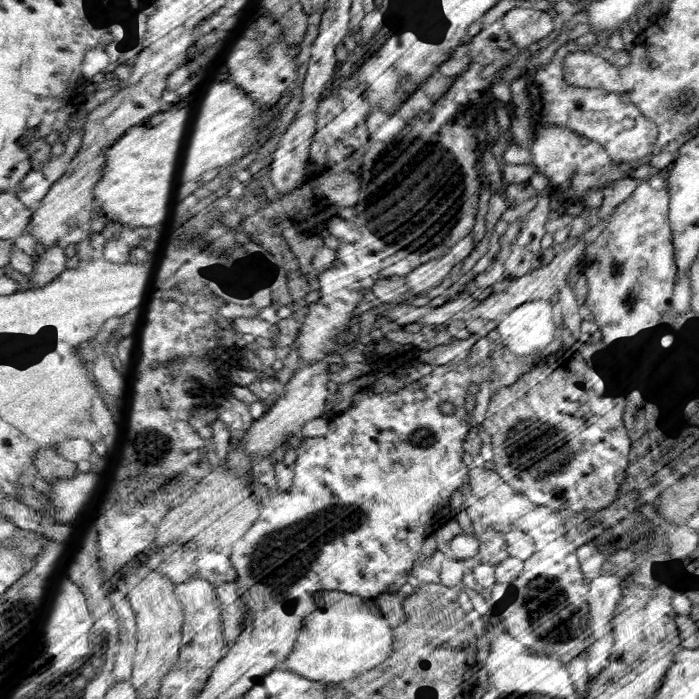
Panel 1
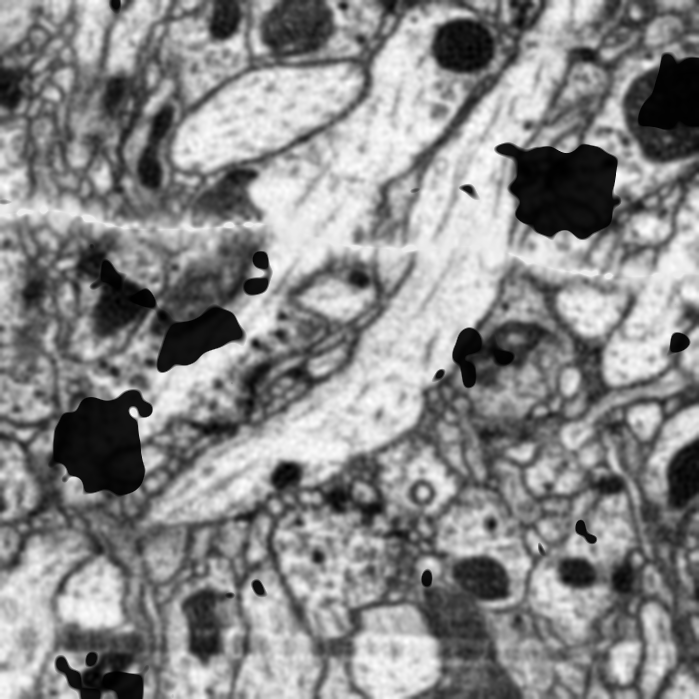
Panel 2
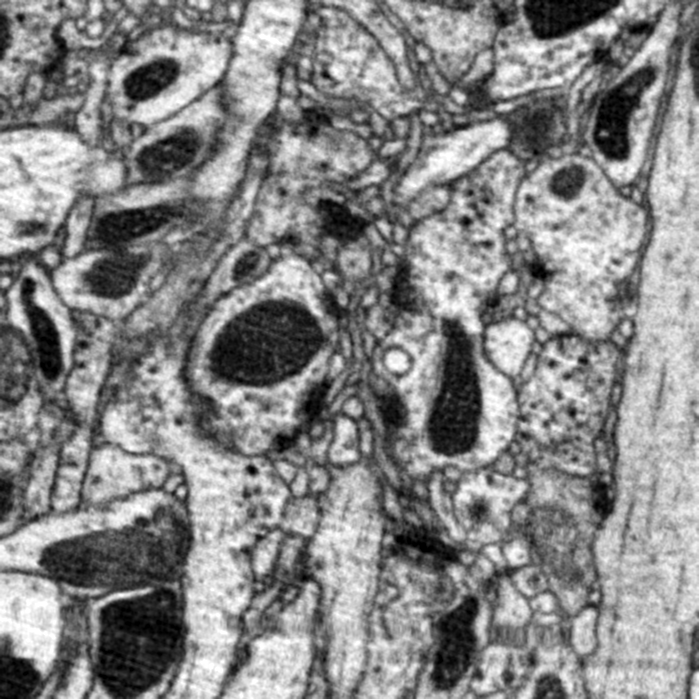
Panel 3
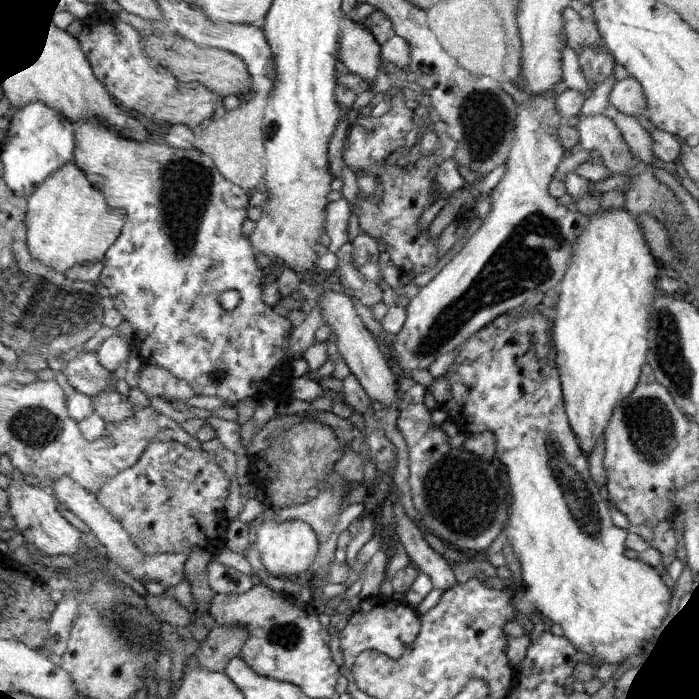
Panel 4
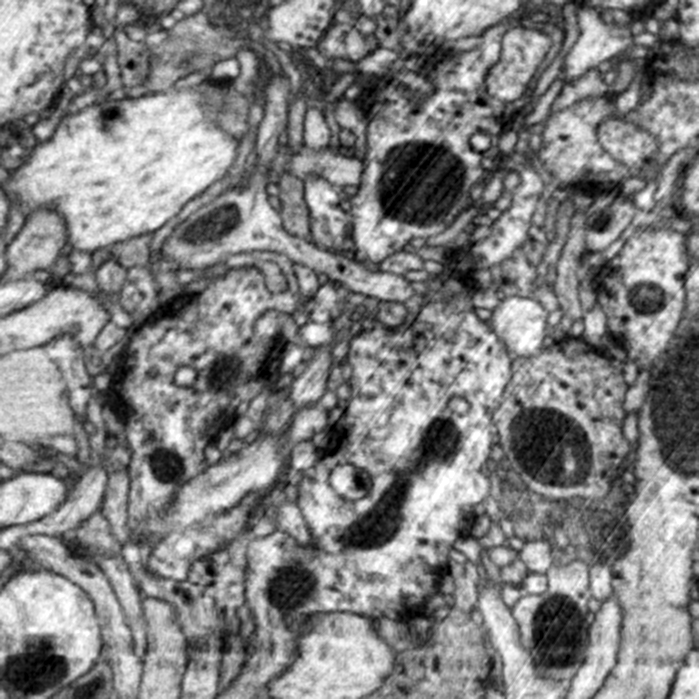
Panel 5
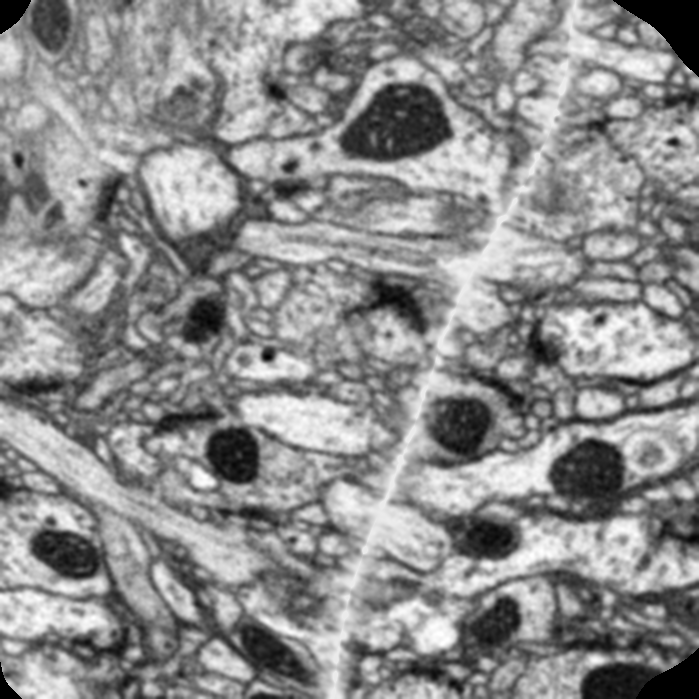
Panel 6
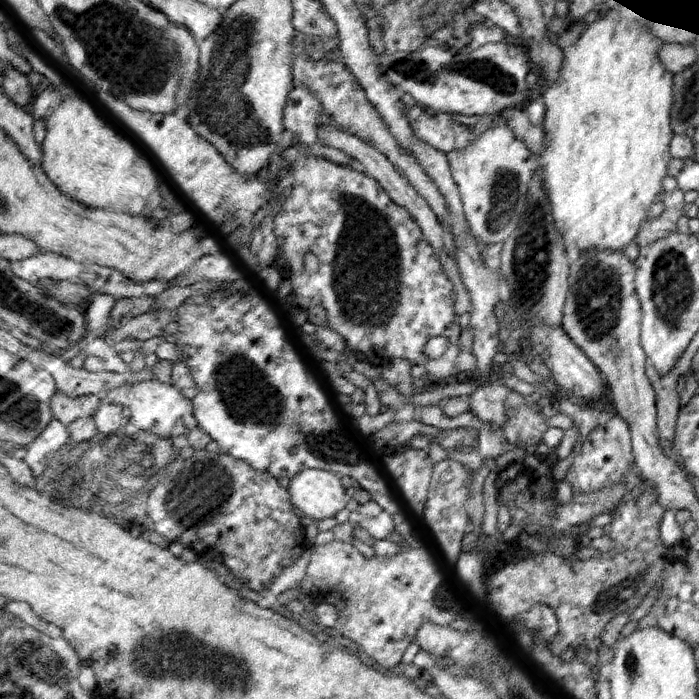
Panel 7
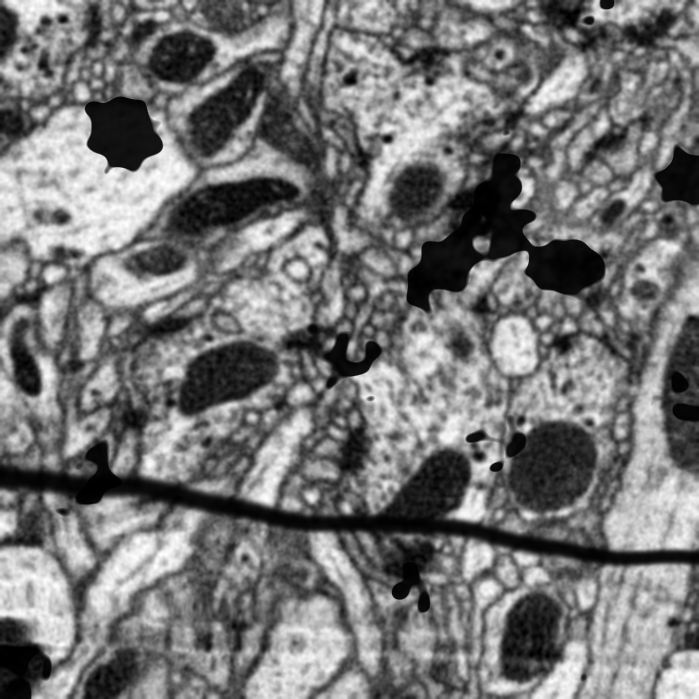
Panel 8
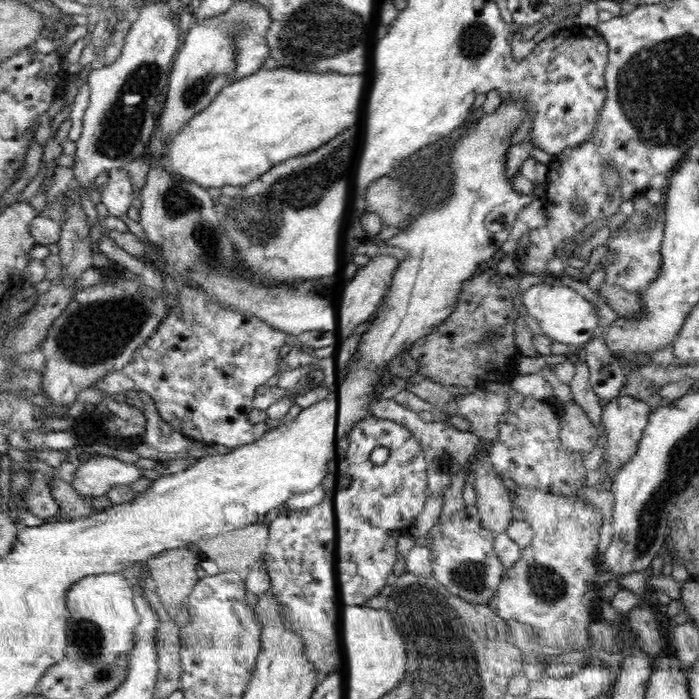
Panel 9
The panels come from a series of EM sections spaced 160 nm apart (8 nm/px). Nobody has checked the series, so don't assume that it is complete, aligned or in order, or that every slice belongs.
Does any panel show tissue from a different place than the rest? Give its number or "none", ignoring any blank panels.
6

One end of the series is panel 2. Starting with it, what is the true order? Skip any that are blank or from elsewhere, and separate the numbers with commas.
2, 9, 4, 1, 5, 8, 7, 3

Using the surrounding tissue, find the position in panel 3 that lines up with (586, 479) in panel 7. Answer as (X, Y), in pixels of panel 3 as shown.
(368, 73)

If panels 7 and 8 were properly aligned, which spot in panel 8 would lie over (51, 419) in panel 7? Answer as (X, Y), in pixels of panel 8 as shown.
(524, 597)

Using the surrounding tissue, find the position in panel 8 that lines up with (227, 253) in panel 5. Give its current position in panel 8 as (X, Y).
(209, 274)

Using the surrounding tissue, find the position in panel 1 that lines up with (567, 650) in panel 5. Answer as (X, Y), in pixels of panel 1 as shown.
(550, 644)

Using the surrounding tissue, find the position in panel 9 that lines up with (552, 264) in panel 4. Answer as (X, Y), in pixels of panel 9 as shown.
(200, 214)

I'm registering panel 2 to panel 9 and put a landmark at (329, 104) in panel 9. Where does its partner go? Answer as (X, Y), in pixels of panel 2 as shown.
(293, 103)

